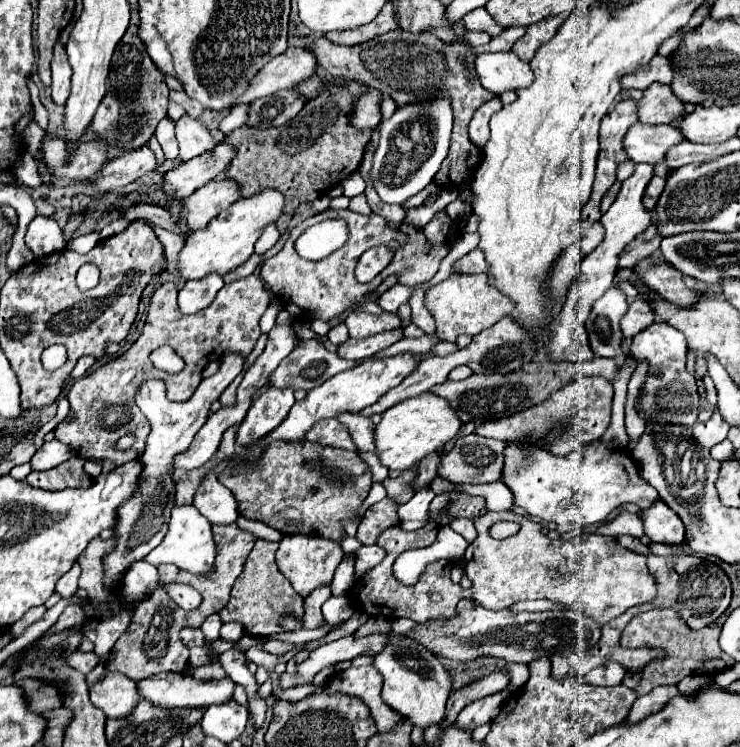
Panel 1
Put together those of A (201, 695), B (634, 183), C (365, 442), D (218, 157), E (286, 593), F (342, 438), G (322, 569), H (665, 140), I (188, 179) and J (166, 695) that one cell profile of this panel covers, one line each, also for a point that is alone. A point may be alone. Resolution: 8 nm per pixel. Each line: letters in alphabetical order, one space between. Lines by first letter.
A J
B
C
D I
E
F
G
H

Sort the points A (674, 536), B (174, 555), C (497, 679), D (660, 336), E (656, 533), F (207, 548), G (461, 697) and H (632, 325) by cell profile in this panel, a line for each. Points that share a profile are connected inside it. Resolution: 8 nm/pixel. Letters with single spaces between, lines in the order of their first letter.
A E
B F
C G
D
H

